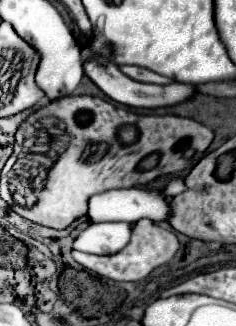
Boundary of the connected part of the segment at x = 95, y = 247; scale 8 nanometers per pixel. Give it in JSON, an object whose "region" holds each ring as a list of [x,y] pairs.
{"region":[[[105,222],[89,224],[73,242],[75,250],[87,254],[117,254],[129,244],[131,224],[127,222]]]}

